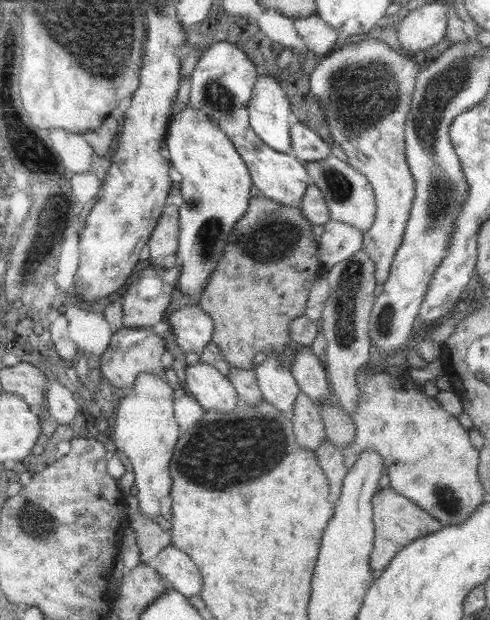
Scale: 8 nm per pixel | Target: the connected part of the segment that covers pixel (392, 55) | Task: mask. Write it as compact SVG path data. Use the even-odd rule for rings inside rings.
M360 37L348 42L338 50L330 51L320 59L318 66L310 74L310 90L320 98L322 112L336 145L348 156L348 165L358 170L372 186L376 216L370 230L363 234L363 251L375 264L375 279L383 283L388 278L395 252L402 246L406 223L415 198L415 181L411 176L405 155L405 122L411 107L412 92L416 84L419 65L412 54L399 53L386 42L372 38Z

